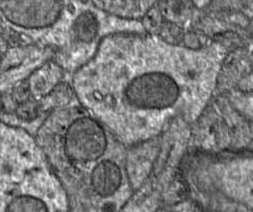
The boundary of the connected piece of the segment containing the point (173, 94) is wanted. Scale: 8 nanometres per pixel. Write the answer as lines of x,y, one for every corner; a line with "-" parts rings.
110,34
102,38
94,57
69,76
75,101
100,120
114,137
127,148
160,136
168,122
181,116
193,125
217,93
217,78
230,49
211,41
204,48
194,50
182,44
172,45
159,34

